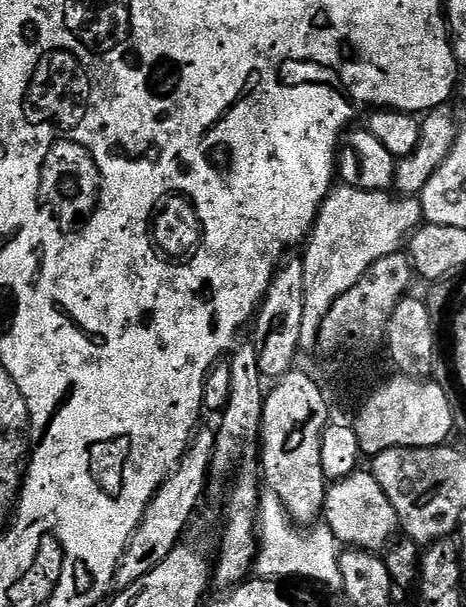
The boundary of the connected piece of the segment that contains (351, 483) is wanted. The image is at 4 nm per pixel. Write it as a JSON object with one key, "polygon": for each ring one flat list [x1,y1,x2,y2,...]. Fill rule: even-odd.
{"polygon":[[359,470,350,476,345,476,342,480,335,480,326,489,326,501,322,507,324,523,332,530,332,534,337,538,339,545,353,546,355,549,362,549,366,552,381,553,399,535,398,515,388,502,388,494,376,482,373,471]]}

